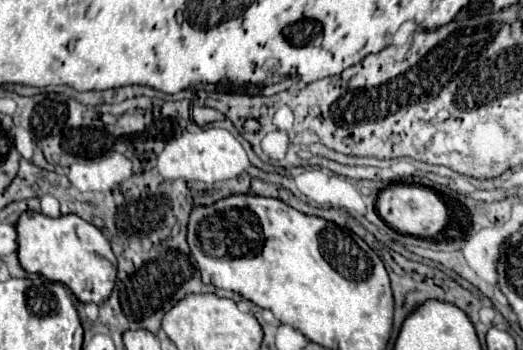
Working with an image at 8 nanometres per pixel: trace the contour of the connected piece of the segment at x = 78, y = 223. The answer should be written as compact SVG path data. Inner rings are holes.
M24 212L16 228L18 258L26 272L42 274L48 280L66 284L82 304L102 304L110 298L116 282L118 262L110 248L110 242L96 226L74 214L60 216L60 220L52 220L38 212Z

